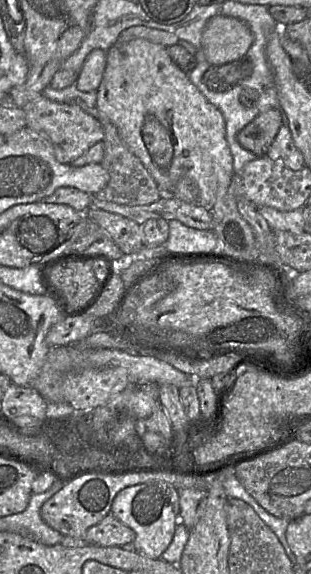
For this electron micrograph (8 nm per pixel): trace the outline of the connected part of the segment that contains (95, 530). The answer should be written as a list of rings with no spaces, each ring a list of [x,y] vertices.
[[[111,512],[98,524],[91,526],[83,539],[90,545],[117,546],[127,550],[135,550],[132,546],[135,540],[134,531],[117,520]]]

